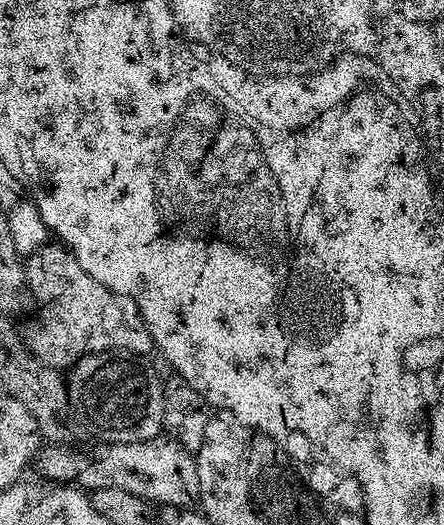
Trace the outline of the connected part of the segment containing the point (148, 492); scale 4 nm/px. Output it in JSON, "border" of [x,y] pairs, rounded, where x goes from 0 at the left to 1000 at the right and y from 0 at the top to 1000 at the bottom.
{"border":[[[372,829],[354,830],[349,838],[327,838],[324,842],[288,842],[286,846],[241,844],[239,853],[223,861],[212,861],[200,869],[194,861],[173,861],[171,851],[155,844],[133,844],[115,851],[115,861],[106,857],[88,859],[81,870],[81,891],[86,899],[113,918],[128,918],[140,926],[173,926],[185,933],[214,933],[239,928],[268,928],[270,933],[284,933],[288,945],[313,945],[320,952],[349,956],[356,964],[374,960],[399,960],[428,964],[448,950],[450,928],[446,924],[446,878],[439,863],[421,857],[417,848],[390,834],[376,834]]]}

